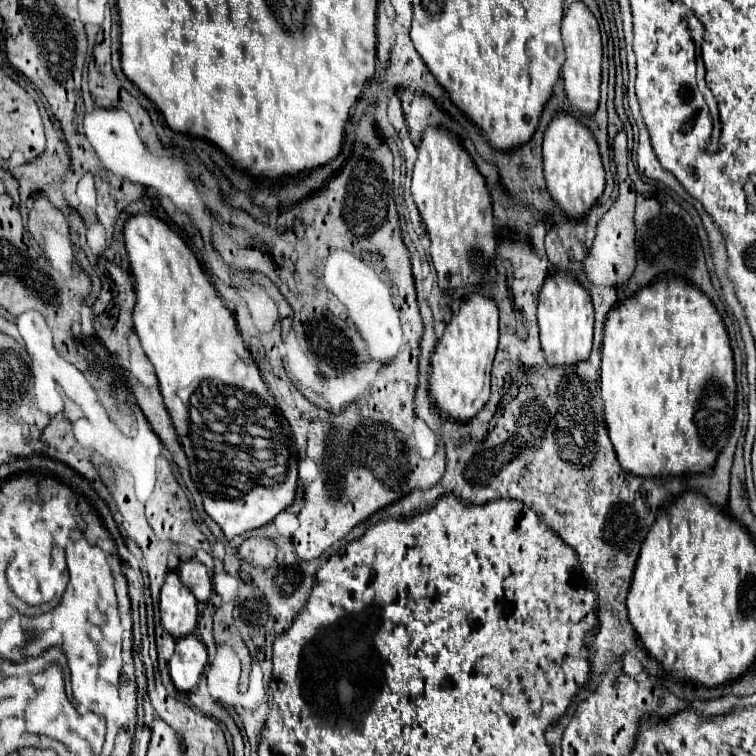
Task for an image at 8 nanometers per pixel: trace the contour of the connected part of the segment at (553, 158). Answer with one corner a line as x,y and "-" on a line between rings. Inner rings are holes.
558,112
544,132
542,144
546,186
560,210
570,218
582,218
598,202
606,188
606,172
594,132
570,112

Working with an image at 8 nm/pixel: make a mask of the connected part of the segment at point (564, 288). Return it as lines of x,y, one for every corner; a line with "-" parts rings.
562,272
550,274
538,294
538,326
542,350
550,364
576,364
586,360
592,350
594,330
594,306
590,292
574,276
562,276

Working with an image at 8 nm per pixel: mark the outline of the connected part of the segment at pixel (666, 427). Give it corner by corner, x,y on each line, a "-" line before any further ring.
680,276
640,288
608,312
600,394
620,466
636,476
708,472
724,448
736,406
730,336
712,300

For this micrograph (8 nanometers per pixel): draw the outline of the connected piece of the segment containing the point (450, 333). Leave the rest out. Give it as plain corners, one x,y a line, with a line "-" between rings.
474,292
446,324
444,334
436,344
430,372
430,396
442,414
454,420
470,420
488,402
490,370
498,348
498,318
496,300
482,292

